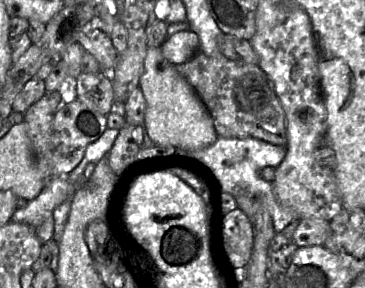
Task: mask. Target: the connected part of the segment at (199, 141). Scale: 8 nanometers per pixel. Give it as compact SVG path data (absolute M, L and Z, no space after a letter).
M160 47L147 48L139 87L146 100L144 127L155 144L196 151L217 140L218 135L210 113L192 86L178 72L176 65L164 58Z

